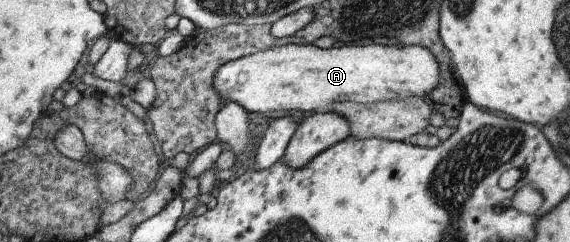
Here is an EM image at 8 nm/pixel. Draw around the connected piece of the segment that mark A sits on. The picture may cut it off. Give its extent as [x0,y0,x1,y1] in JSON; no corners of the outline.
[216,43,440,117]

